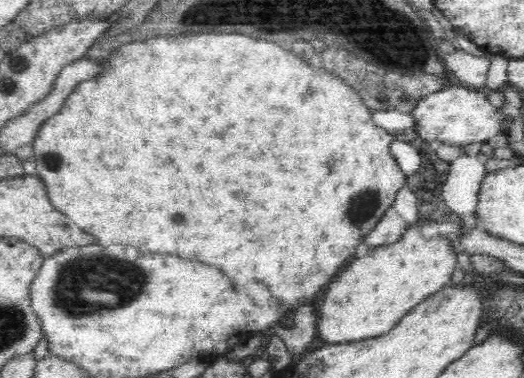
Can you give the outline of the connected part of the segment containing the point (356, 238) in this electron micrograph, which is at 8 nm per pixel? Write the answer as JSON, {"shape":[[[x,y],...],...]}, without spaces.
{"shape":[[[190,33],[178,34],[177,36],[156,36],[152,39],[144,41],[133,41],[132,43],[122,44],[121,48],[117,48],[109,57],[105,57],[103,70],[98,72],[96,77],[90,77],[89,80],[81,81],[72,93],[67,97],[63,108],[52,117],[49,117],[38,130],[35,140],[32,142],[35,166],[37,175],[44,180],[47,195],[52,205],[64,215],[69,216],[74,224],[77,224],[81,230],[93,234],[95,238],[99,238],[99,242],[103,246],[119,242],[119,244],[129,244],[129,246],[143,246],[143,252],[159,252],[159,254],[177,254],[183,260],[199,260],[199,262],[207,262],[207,264],[215,264],[219,266],[225,274],[229,274],[233,280],[237,280],[237,284],[249,282],[249,280],[261,280],[265,284],[269,284],[269,288],[279,290],[277,300],[281,300],[281,304],[289,304],[289,306],[299,306],[305,302],[314,302],[314,298],[322,294],[323,288],[327,287],[329,280],[343,270],[343,264],[347,264],[347,260],[352,260],[355,254],[355,248],[361,244],[363,237],[381,220],[385,211],[395,202],[397,192],[401,188],[408,185],[408,177],[399,168],[397,161],[393,158],[389,148],[396,139],[394,135],[387,132],[384,128],[377,126],[373,122],[373,110],[364,103],[364,99],[360,93],[345,83],[340,76],[329,72],[328,69],[321,70],[321,66],[315,68],[309,64],[305,64],[303,58],[295,56],[293,51],[284,49],[277,44],[269,43],[267,40],[251,38],[251,36],[239,33]]]}

